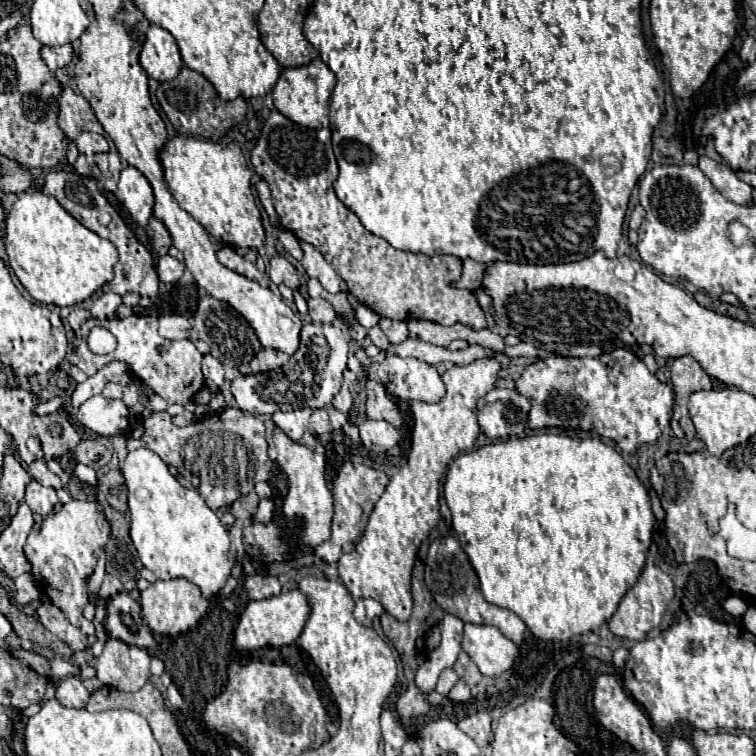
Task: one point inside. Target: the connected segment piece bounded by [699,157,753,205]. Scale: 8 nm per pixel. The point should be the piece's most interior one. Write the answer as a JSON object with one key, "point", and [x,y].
{"point":[724,179]}

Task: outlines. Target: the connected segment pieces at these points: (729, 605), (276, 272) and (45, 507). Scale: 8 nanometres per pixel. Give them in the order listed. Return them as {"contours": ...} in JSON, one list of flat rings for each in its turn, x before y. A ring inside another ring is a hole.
{"contours":[[[733,595,733,597,729,597,729,599,723,603,723,607,725,607,725,611,731,613,733,617,741,617,741,615,747,611,747,601,745,601,743,597]],[[277,255,269,261,269,277,275,285,287,285,291,289,299,287,299,277,295,271,295,265,285,255]],[[35,479,27,485,27,495,25,495,27,505,31,507,33,513,39,515,49,515,57,503,57,493,53,487,43,487]]]}

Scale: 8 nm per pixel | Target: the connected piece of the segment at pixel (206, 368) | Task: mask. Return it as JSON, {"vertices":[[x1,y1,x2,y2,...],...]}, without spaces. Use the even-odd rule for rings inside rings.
{"vertices":[[205,355,203,357,203,375,205,375,205,383,209,387,213,387,217,393,225,393,229,383,225,381,225,373,223,373,223,365,211,357,211,355]]}

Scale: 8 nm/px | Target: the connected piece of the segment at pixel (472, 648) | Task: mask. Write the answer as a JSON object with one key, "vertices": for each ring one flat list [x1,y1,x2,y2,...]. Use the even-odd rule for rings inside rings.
{"vertices":[[465,623,461,649,487,677,495,677,511,669,519,653,517,645,509,641,497,627,473,623]]}

